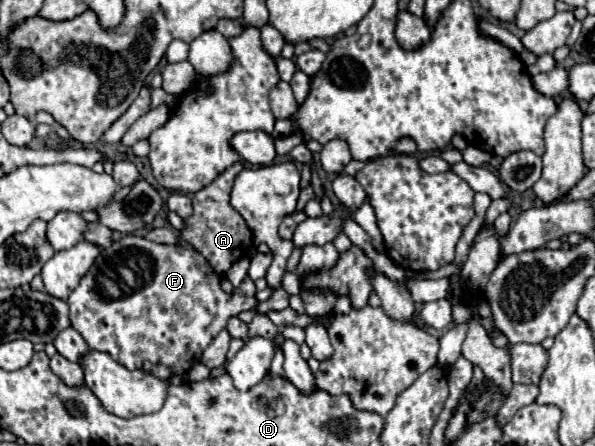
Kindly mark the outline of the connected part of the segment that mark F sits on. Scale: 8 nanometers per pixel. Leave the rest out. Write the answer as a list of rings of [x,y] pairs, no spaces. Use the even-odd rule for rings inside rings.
[[[124,236],[122,240],[114,242],[108,250],[102,250],[100,256],[96,258],[96,262],[92,264],[92,268],[88,270],[88,274],[80,280],[78,288],[70,294],[68,298],[68,306],[70,306],[70,320],[72,320],[72,328],[76,328],[82,338],[88,342],[88,346],[92,350],[100,350],[100,352],[108,352],[112,358],[116,358],[120,364],[124,364],[126,368],[130,370],[136,370],[136,368],[142,368],[144,362],[150,362],[150,370],[152,374],[156,374],[158,378],[168,378],[172,374],[186,374],[194,364],[200,362],[204,350],[208,348],[208,344],[220,334],[220,330],[228,324],[230,318],[238,316],[242,310],[254,310],[256,308],[256,298],[248,298],[248,296],[236,296],[236,294],[226,294],[222,288],[220,288],[220,276],[212,270],[212,266],[208,264],[208,260],[194,248],[184,248],[184,246],[166,246],[166,244],[156,244],[156,242],[150,242],[142,236]]]

